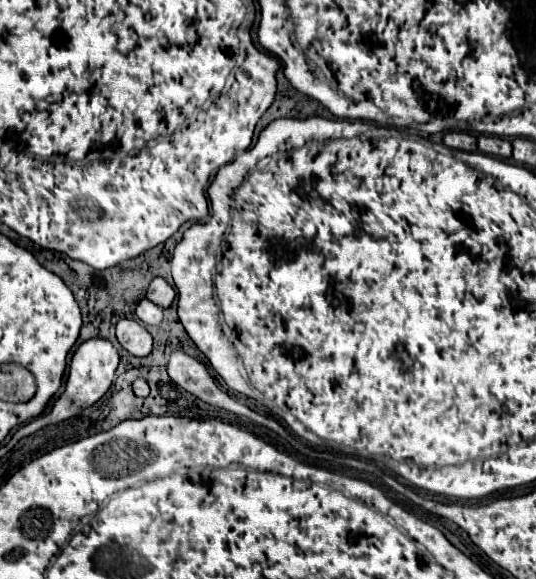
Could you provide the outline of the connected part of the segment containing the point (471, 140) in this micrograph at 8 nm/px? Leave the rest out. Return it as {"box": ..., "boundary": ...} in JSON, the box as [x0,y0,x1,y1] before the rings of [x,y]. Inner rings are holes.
{"box":[443,133,477,151],"boundary":[[[447,133],[443,137],[443,143],[451,149],[461,151],[477,151],[477,137],[471,133]]]}

